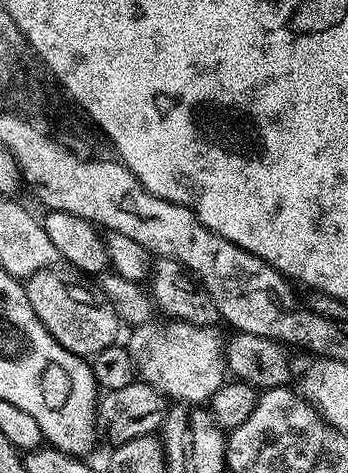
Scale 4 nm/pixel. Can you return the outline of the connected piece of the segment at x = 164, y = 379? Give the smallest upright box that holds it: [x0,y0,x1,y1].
[128,318,228,406]

